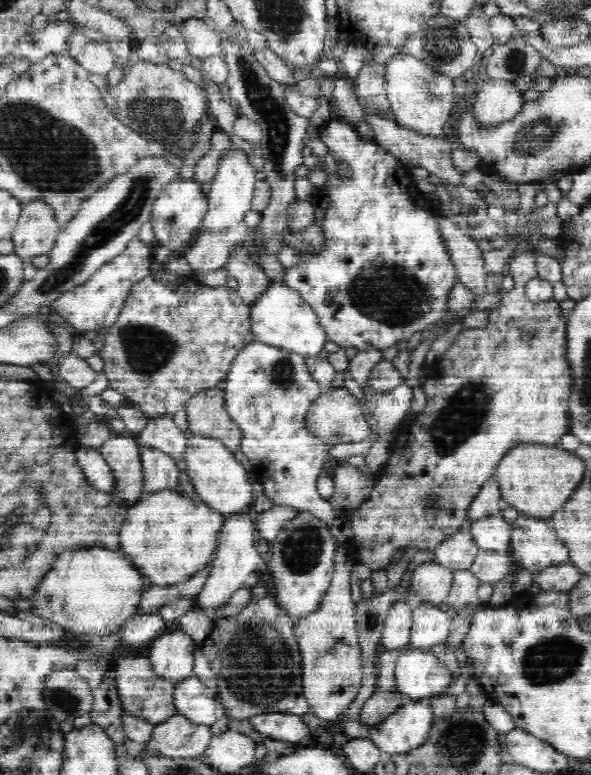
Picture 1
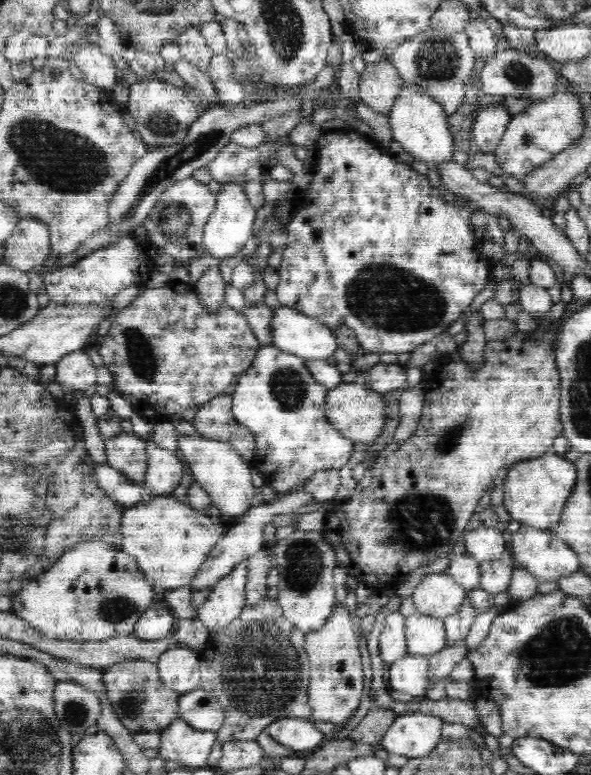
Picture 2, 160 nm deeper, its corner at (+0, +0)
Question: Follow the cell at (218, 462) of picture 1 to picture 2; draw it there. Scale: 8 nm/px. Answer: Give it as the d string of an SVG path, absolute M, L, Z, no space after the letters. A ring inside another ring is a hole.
M198 434L177 437L180 453L192 469L194 481L210 496L213 505L222 512L223 518L242 516L257 503L259 495L252 485L251 467L230 443Z

